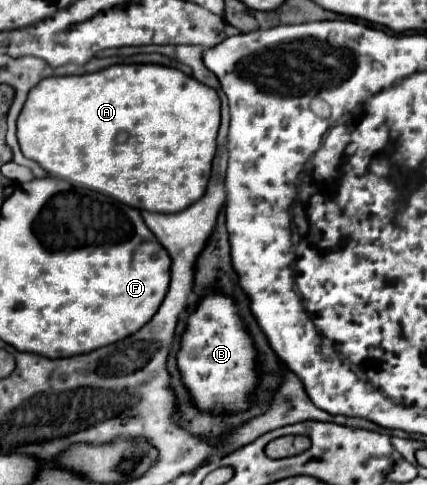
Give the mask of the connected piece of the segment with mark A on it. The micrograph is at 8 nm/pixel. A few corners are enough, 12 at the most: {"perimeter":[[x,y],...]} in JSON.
{"perimeter":[[175,67],[43,79],[25,157],[173,213],[207,187],[217,91]]}

